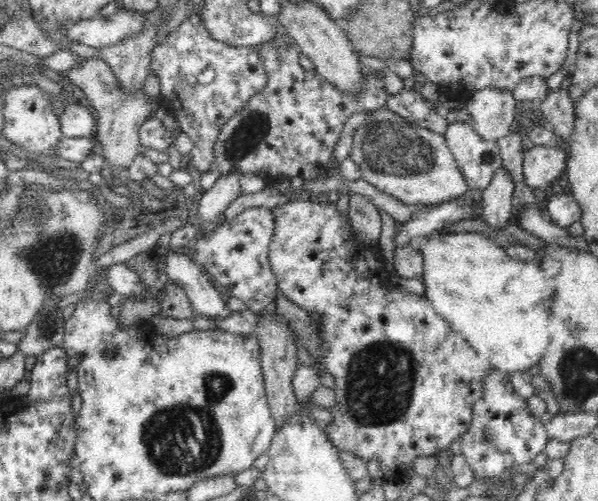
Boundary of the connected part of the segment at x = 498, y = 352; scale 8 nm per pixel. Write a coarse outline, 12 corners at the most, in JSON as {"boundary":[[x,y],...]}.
{"boundary":[[432,232],[426,298],[490,365],[536,367],[554,286],[476,232]]}

